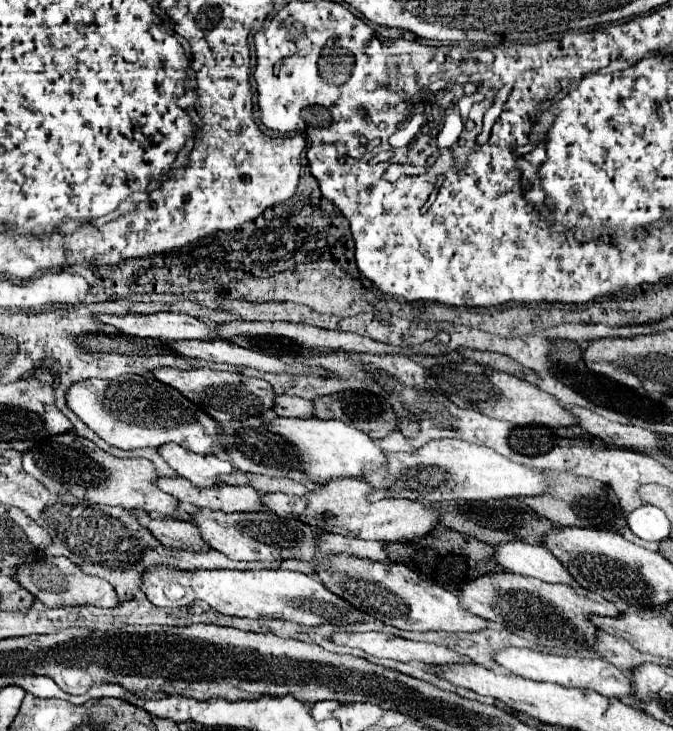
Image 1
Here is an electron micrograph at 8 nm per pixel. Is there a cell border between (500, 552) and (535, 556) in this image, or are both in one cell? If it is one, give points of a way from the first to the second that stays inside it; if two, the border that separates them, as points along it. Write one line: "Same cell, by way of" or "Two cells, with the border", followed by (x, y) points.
Same cell, by way of (518, 557)

